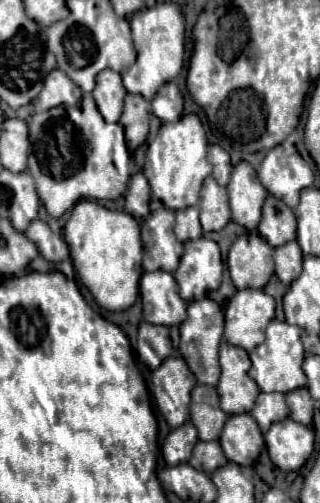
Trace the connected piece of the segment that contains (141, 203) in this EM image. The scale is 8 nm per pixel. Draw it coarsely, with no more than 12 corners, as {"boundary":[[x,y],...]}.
{"boundary":[[135,173],[125,195],[125,211],[135,219],[149,215],[149,183]]}

